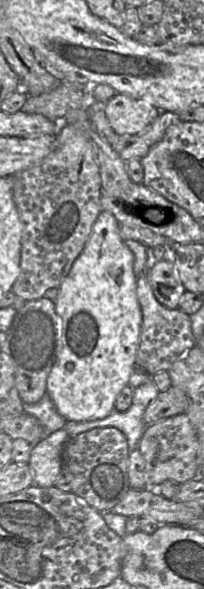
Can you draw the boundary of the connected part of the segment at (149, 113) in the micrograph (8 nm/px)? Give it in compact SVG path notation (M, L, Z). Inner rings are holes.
M116 93L103 104L110 126L117 135L135 135L159 115L160 110L147 99L135 99Z

